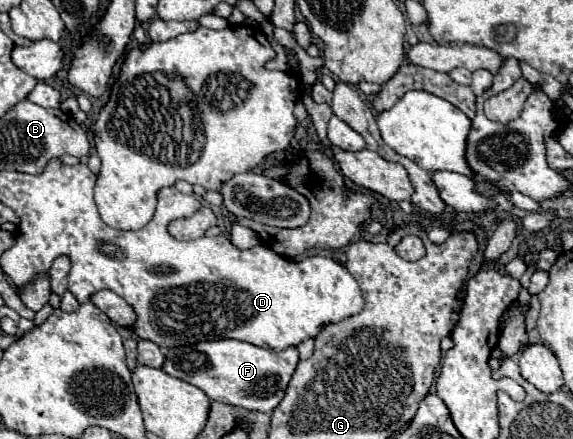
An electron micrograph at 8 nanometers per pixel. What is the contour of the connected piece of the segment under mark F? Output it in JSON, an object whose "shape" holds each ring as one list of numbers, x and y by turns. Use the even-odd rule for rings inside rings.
{"shape":[[214,340,168,350,164,372,200,388,216,402,240,406,246,410,272,412,284,398,296,366,298,350,294,346,286,348,284,352,274,352,240,340]]}

